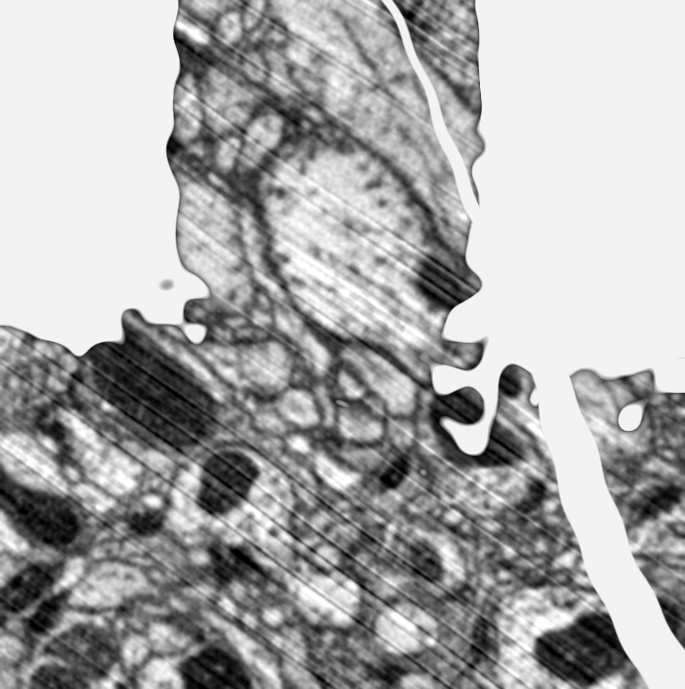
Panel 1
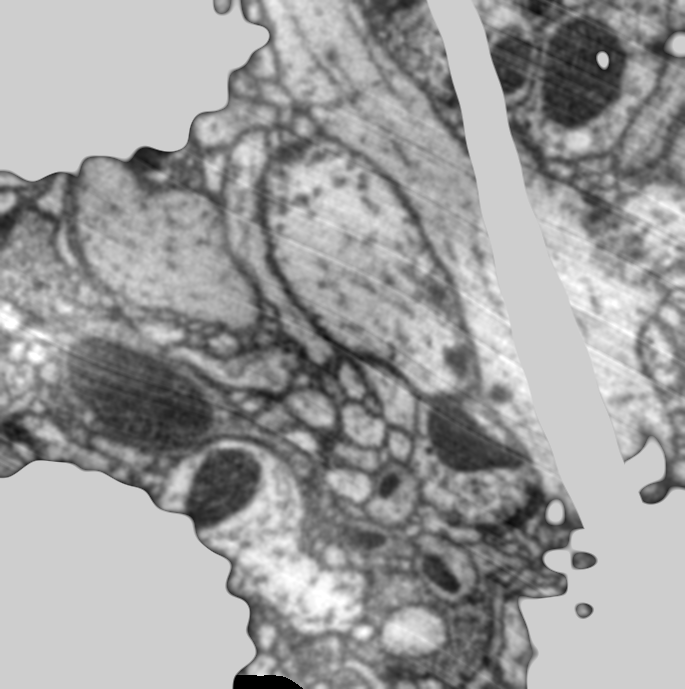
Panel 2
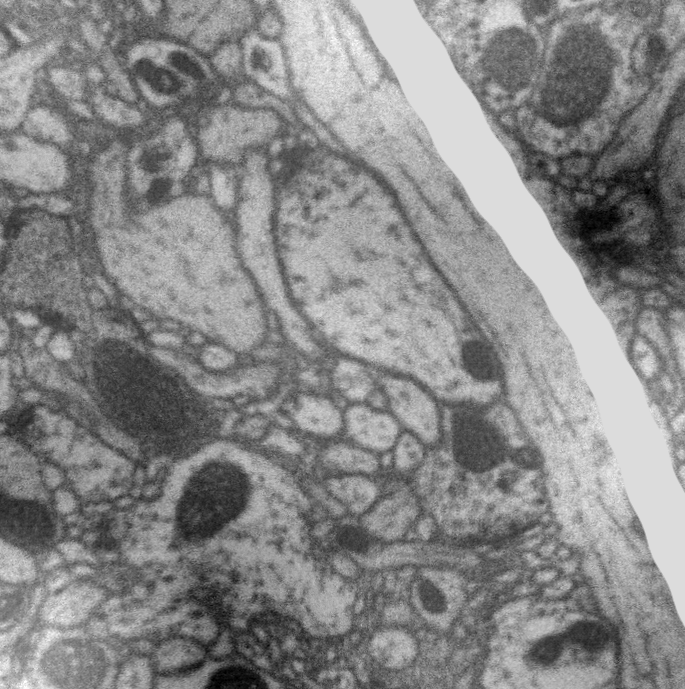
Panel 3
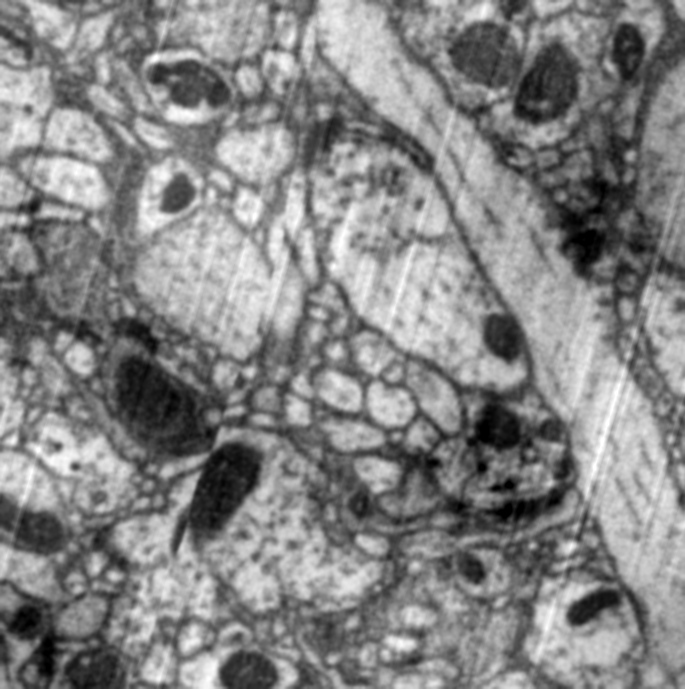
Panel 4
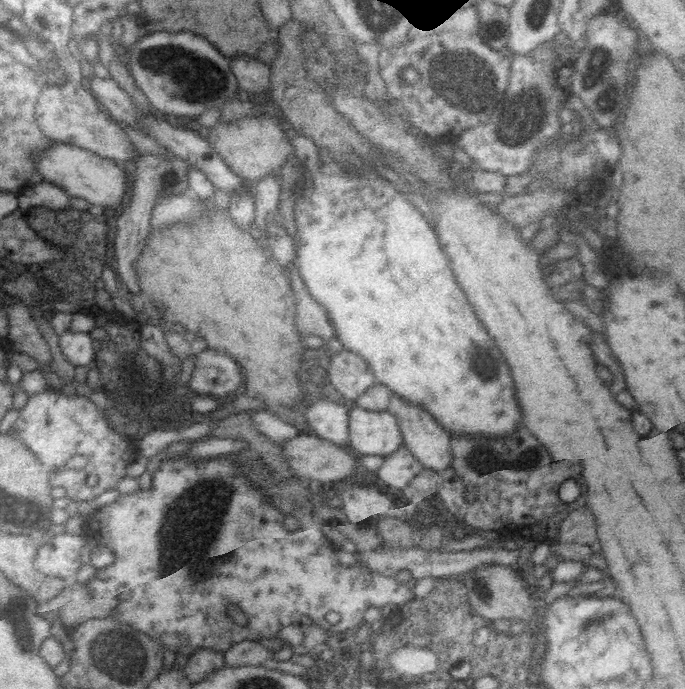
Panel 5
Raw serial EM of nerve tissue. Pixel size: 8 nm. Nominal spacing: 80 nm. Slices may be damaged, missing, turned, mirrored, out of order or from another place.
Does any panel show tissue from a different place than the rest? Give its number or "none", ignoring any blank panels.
none

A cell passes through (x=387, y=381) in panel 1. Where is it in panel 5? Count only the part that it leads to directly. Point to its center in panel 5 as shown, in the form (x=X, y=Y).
(x=431, y=444)

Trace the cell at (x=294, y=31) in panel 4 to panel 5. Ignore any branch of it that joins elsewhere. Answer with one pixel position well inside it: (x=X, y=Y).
(x=275, y=7)

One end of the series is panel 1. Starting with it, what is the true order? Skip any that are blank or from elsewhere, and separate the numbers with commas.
1, 2, 3, 4, 5

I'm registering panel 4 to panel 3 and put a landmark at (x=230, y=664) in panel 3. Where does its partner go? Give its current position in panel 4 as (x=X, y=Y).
(x=239, y=642)

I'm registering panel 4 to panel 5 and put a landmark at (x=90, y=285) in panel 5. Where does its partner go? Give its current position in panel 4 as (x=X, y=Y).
(x=99, y=301)

